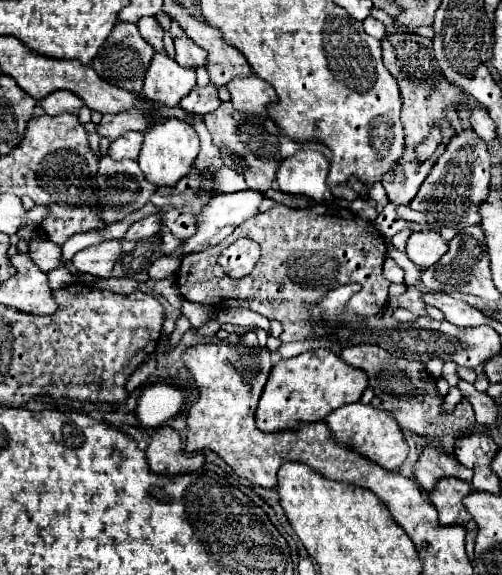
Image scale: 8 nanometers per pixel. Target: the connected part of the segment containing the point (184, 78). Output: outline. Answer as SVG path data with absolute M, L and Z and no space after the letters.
M156 52L144 78L142 94L148 100L160 102L164 106L176 106L192 88L194 78L196 74L192 68L184 68L176 64L174 58Z

